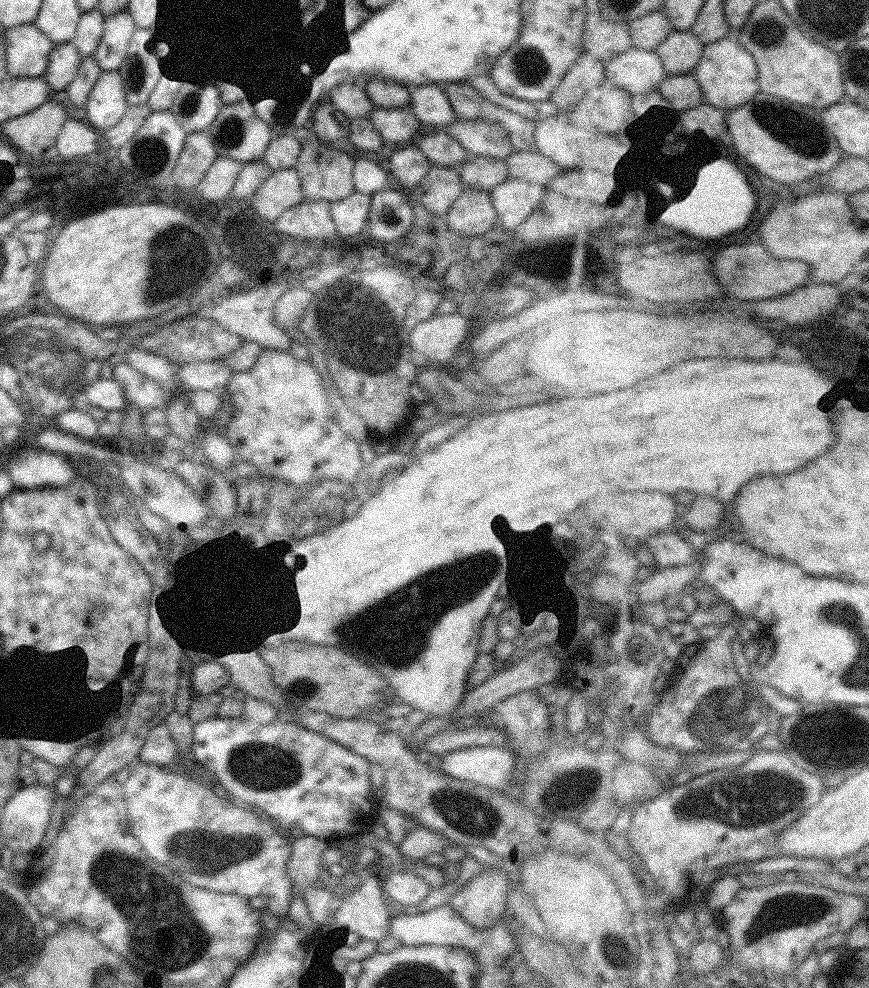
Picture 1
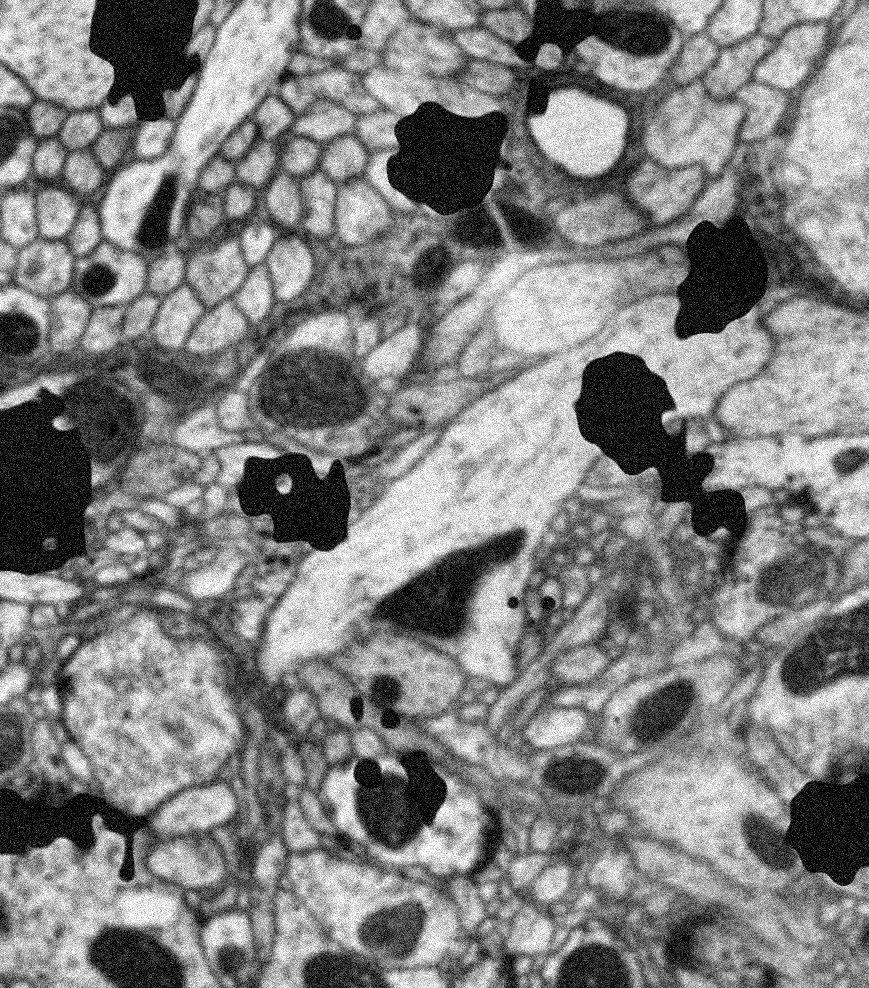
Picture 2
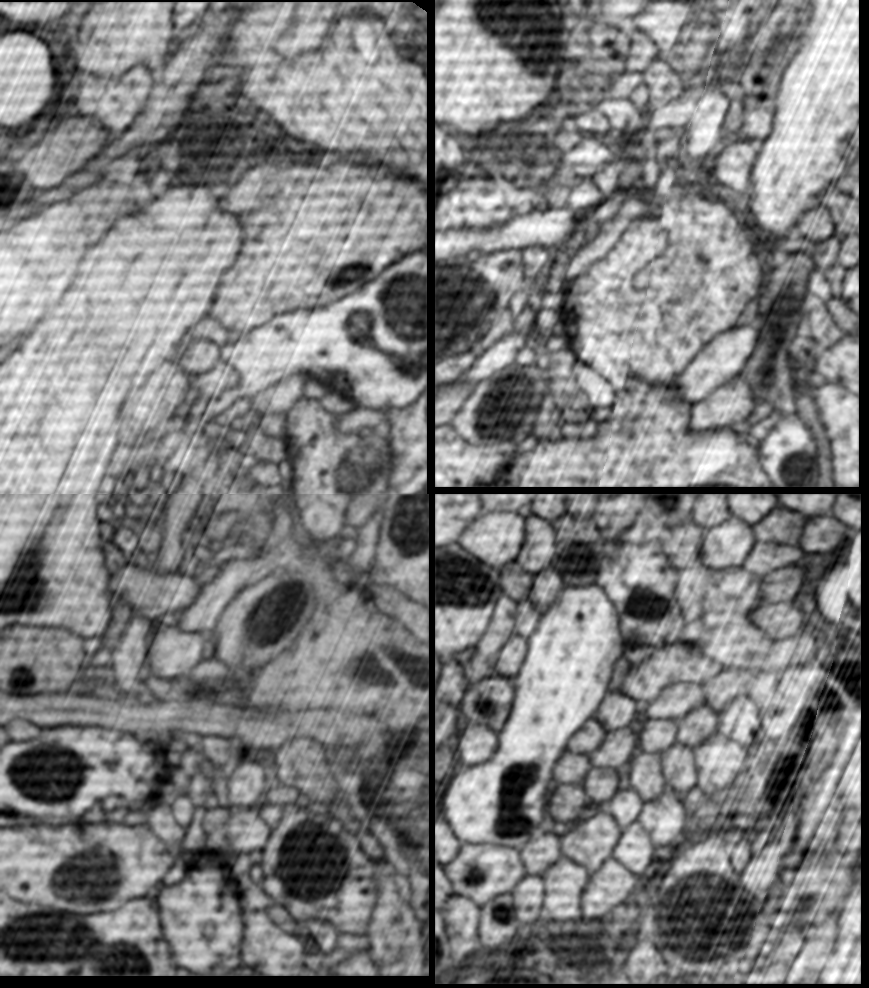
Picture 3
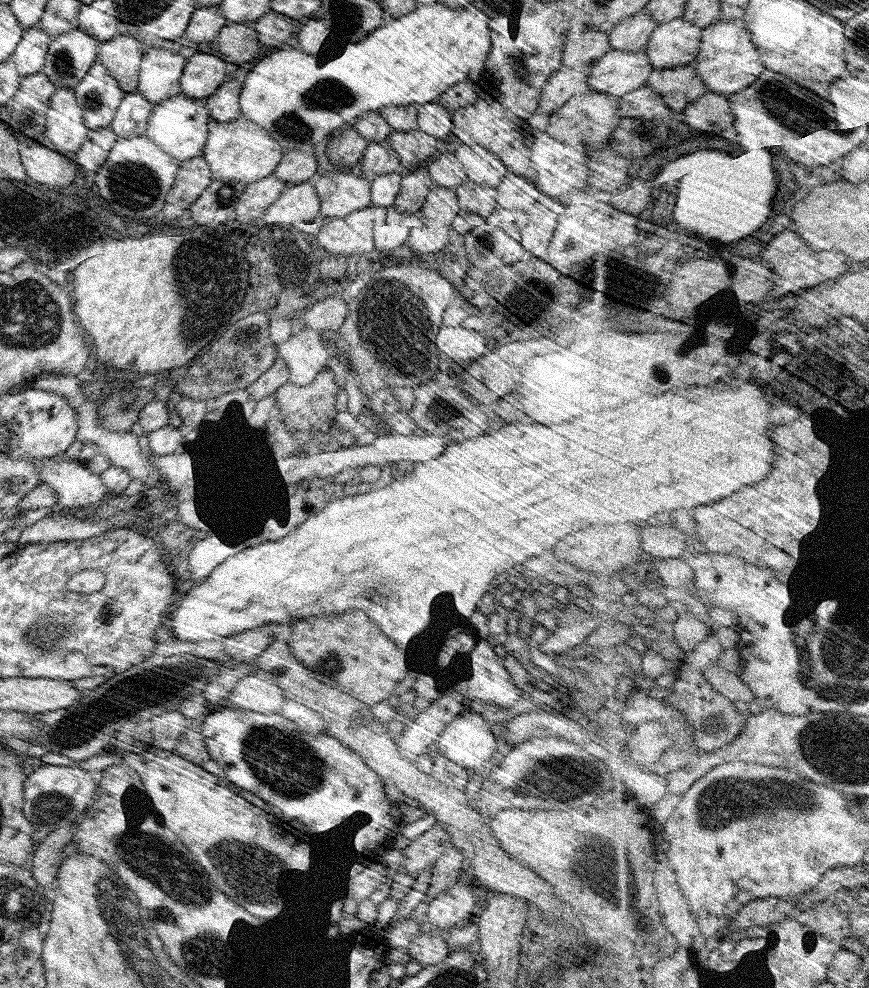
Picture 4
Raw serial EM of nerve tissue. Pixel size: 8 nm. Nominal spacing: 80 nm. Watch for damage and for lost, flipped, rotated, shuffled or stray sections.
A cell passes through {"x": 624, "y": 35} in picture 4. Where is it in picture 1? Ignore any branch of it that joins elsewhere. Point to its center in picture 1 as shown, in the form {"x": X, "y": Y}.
{"x": 649, "y": 33}

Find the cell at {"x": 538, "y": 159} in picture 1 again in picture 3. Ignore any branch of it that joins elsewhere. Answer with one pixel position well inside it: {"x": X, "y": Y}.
{"x": 720, "y": 692}

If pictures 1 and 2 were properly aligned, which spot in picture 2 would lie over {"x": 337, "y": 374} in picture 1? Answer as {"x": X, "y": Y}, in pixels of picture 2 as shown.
{"x": 299, "y": 437}

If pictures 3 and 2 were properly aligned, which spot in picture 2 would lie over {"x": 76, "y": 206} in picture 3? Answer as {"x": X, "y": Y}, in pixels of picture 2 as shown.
{"x": 610, "y": 272}

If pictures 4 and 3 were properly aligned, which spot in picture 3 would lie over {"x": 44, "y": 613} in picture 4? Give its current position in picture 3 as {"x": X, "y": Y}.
{"x": 654, "y": 292}

